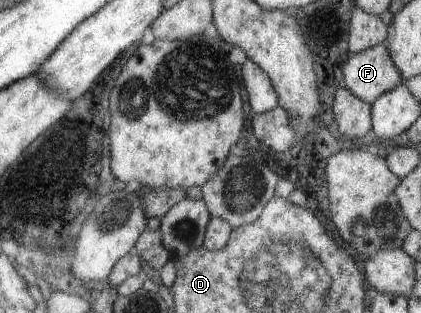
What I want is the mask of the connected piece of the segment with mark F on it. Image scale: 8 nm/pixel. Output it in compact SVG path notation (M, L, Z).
M385 43L350 55L341 71L344 87L370 105L381 94L403 83L403 77L392 62Z

